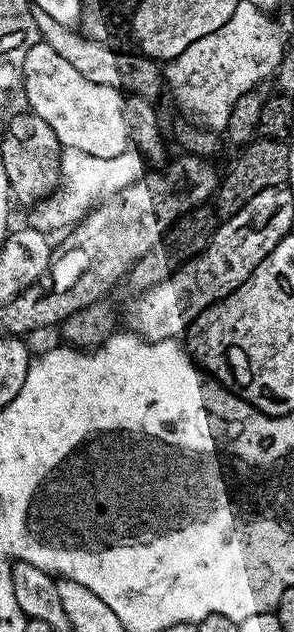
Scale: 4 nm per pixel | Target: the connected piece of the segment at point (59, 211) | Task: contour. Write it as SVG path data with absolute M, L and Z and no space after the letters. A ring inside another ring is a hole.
M63 147L58 184L48 198L42 199L31 209L34 211L30 214L29 225L43 232L65 231L71 224L77 224L86 218L103 200L115 196L145 177L144 164L146 165L145 157L134 148L128 148L116 157L100 157L88 156L78 148Z

